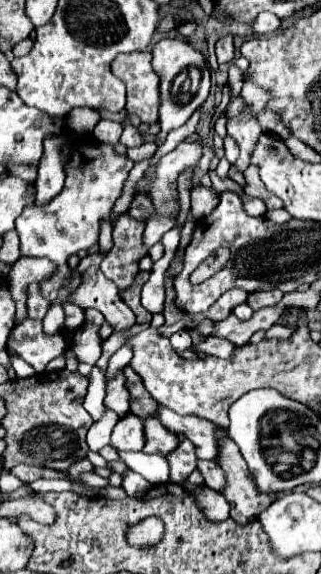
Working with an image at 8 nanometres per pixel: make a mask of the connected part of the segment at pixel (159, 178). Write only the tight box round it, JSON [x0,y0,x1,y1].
[137,142,203,218]

